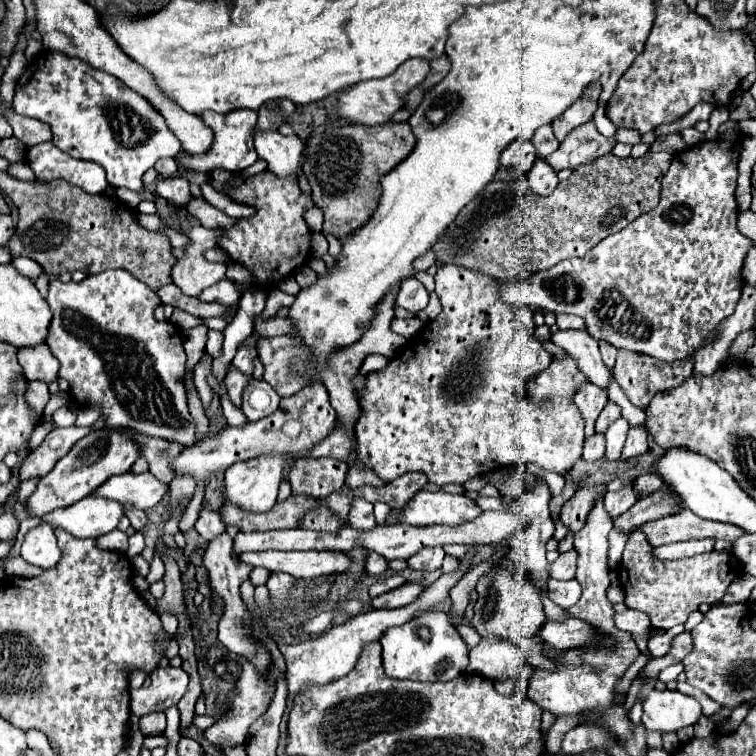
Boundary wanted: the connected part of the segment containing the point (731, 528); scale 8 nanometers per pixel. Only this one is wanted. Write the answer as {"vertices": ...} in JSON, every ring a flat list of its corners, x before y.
{"vertices":[[684,508,678,514,660,518,660,520,652,520,646,522,642,526,638,526,636,530,644,532,644,536,648,538,650,546,662,546,662,544,670,544,670,542,680,542,680,540,698,540,698,538,720,538,726,542,734,542,736,538,740,538,744,534,744,530,740,530,734,524,724,524,724,522,712,522,712,520,702,520,696,514,692,514,692,510]]}

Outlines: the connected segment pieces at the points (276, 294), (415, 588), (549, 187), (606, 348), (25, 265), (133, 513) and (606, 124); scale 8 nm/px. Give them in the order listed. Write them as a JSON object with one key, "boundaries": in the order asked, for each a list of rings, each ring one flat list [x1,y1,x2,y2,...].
{"boundaries":[[[279,289,271,291,268,294,265,309,260,314,260,316,262,316,264,319,276,316,278,310,281,307,290,307,293,304,295,298,295,296,286,294]],[[406,582,404,586,386,592,382,596,372,598,372,608,402,608,414,602,414,598,422,592,422,584,418,582]],[[538,158,528,174,528,186,536,196,548,196,558,186,558,176,546,162,540,162]],[[600,342,600,354,602,354,602,360,608,368,614,368,614,362,616,362,616,348,610,346,608,342]],[[12,258,10,264,12,264,20,274,24,274,24,276,28,276,28,278,34,280,34,260,30,260,30,258]],[[132,506,132,510,126,512,126,516,128,516,128,520,130,520,130,524,132,524,134,530,142,530,146,526,146,522,148,522,146,514,142,510,136,510,134,506]],[[594,115,593,122,598,131,607,138,613,137,617,131,606,115]]]}

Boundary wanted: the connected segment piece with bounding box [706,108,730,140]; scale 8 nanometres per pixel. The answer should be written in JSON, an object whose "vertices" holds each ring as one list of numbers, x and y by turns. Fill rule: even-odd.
{"vertices":[[718,108,718,110,714,110,712,112,712,116,710,116,710,130,706,132,706,140,714,140,716,138,716,134,718,134,718,126,722,124,722,122,726,122,728,120,728,108]]}

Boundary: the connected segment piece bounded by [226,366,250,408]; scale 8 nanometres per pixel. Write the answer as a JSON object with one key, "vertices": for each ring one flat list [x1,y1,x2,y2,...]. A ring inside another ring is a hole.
{"vertices":[[234,366,230,368,230,372,228,372,228,378,226,378,226,390,228,390,228,396,230,396,230,400,232,400,232,404,234,406,238,406,240,408,240,398,242,398,242,390,244,390,244,386,248,384,248,376,244,376,242,372,238,372]]}

